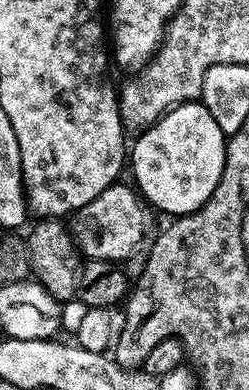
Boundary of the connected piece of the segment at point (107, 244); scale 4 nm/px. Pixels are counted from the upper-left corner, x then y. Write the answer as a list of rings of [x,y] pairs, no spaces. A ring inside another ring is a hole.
[[[122,183],[111,184],[103,192],[96,194],[96,198],[88,202],[88,206],[69,217],[68,227],[74,235],[79,253],[86,260],[123,262],[141,246],[142,239],[146,236],[146,223],[150,220],[149,214],[151,215],[148,205],[129,183]]]

